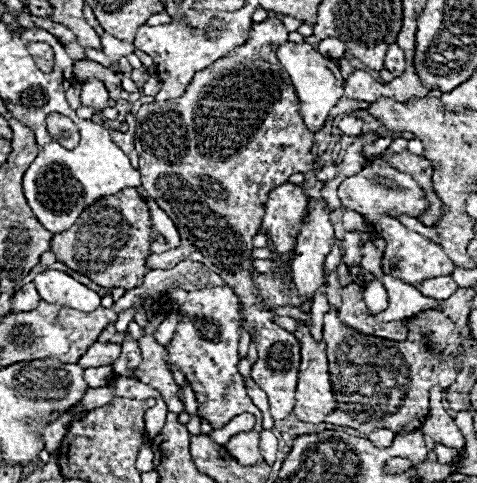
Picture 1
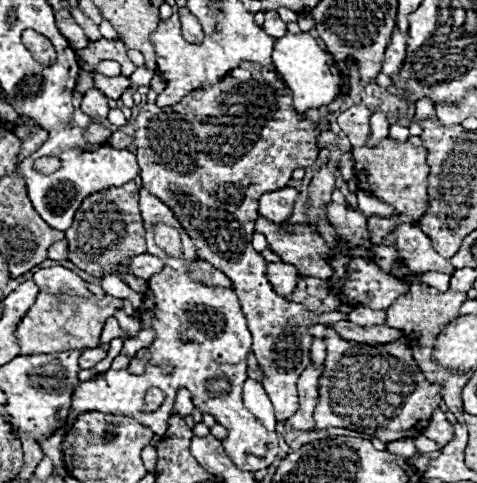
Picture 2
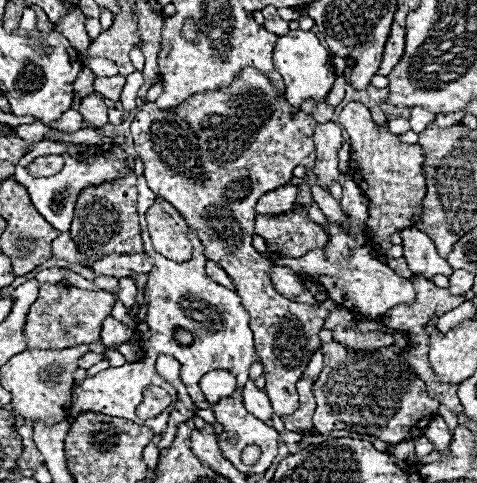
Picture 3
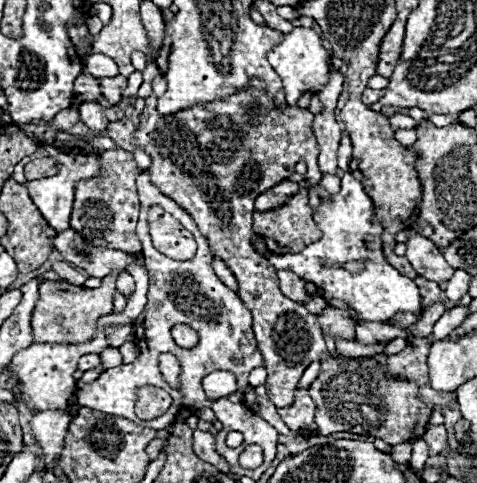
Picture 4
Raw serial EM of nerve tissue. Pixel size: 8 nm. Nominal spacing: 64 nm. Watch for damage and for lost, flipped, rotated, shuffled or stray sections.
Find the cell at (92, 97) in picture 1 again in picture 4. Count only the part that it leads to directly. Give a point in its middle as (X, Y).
(92, 114)

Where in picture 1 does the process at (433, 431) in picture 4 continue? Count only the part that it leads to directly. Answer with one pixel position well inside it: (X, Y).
(442, 429)

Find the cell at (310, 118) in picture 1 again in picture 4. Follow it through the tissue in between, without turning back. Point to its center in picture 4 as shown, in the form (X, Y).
(303, 65)

